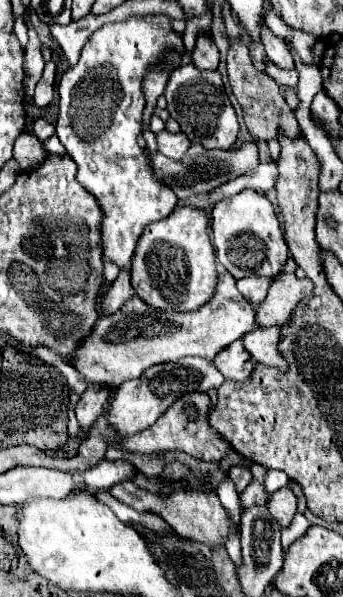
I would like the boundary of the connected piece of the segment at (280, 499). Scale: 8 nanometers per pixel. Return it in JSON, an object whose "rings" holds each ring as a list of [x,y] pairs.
{"rings":[[[288,486],[280,488],[278,492],[274,492],[270,496],[270,512],[272,512],[272,516],[278,520],[278,524],[282,528],[290,526],[290,522],[292,522],[292,518],[296,514],[296,496]]]}

